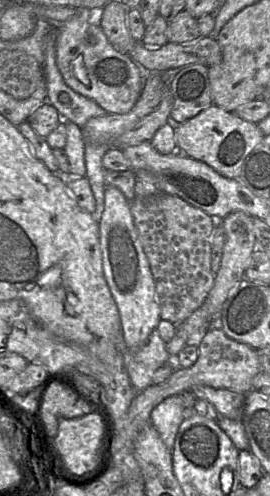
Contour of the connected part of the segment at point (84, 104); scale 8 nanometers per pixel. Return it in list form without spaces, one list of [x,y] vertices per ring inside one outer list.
[[[56,31],[47,35],[43,66],[47,87],[47,102],[60,113],[62,122],[70,121],[80,128],[85,123],[107,112],[93,100],[77,93],[64,81],[56,62]]]

